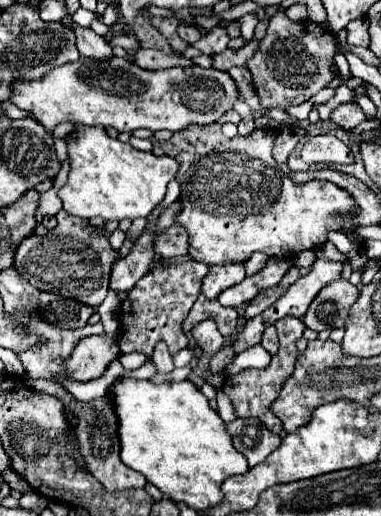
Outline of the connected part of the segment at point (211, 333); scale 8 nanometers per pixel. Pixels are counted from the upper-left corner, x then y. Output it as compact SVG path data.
M205 319L193 327L193 339L203 349L203 353L217 353L223 347L223 335L219 333L213 319Z

